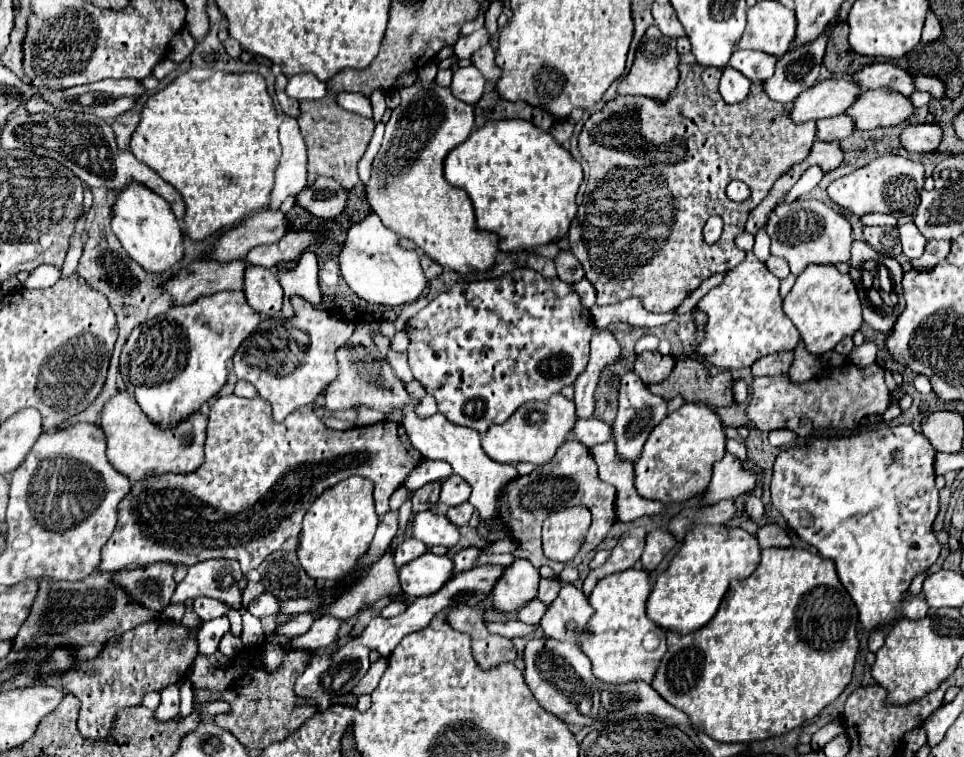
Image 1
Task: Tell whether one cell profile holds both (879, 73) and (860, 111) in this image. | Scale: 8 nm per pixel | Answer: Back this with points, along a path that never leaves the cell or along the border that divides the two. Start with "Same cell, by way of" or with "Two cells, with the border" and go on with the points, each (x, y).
Two cells, with the border (862, 91), (879, 88), (892, 88), (894, 91), (900, 92), (901, 94), (910, 97)

